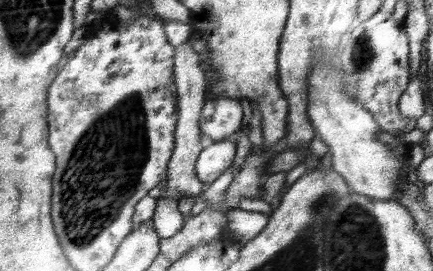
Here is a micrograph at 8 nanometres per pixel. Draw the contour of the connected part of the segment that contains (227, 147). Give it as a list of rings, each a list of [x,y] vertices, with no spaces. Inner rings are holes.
[[[233,138],[214,142],[202,148],[195,165],[197,178],[206,185],[212,183],[233,164],[237,145]]]

